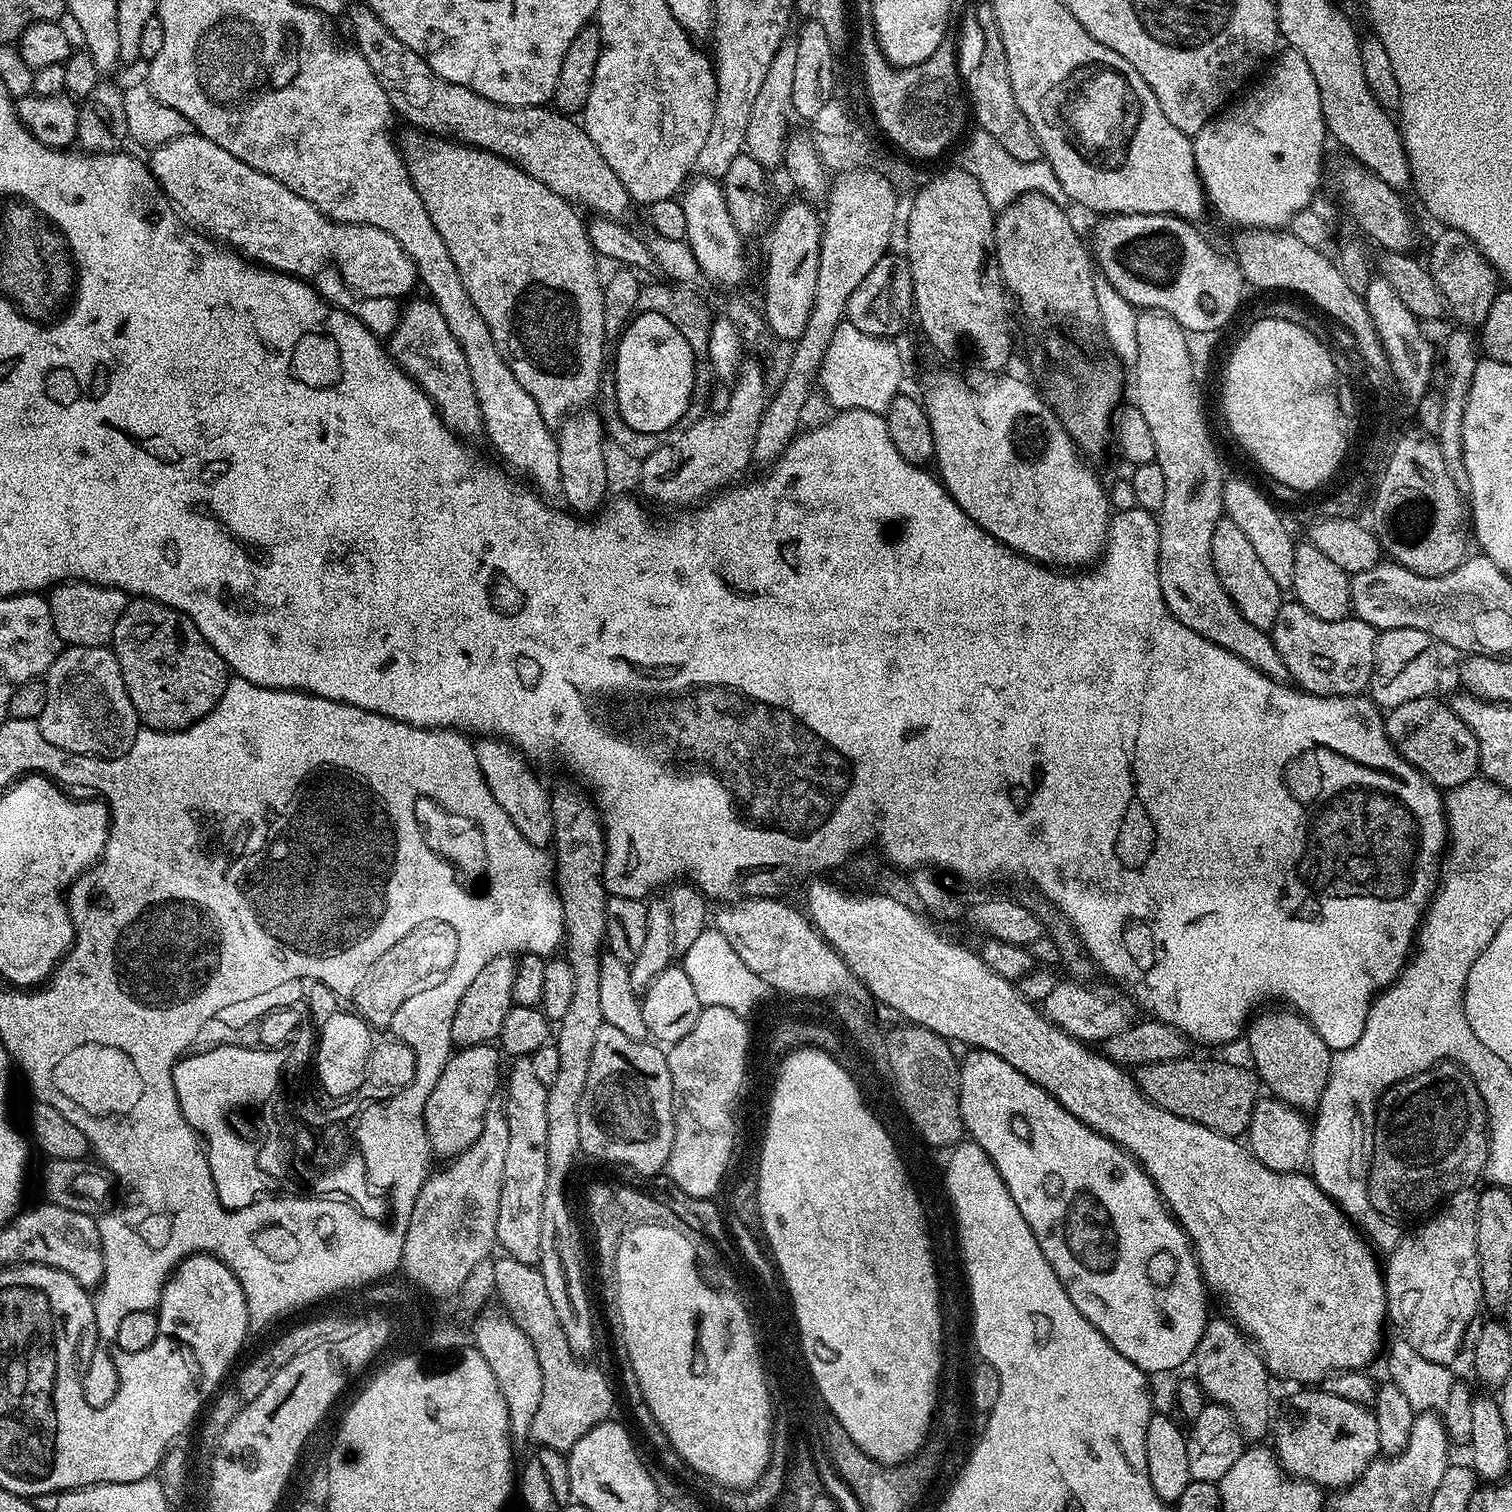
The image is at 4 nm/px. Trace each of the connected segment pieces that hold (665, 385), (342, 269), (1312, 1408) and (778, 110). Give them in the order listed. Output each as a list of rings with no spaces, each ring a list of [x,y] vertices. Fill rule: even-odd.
[[[640,312],[632,316],[616,345],[614,377],[618,410],[625,424],[648,433],[664,434],[667,428],[675,429],[683,421],[690,405],[698,367],[698,357],[690,342],[686,342],[678,326],[674,326],[674,322],[666,322],[662,314]]]
[[[189,134],[174,138],[160,147],[153,147],[150,154],[154,178],[185,221],[209,237],[231,246],[249,262],[271,268],[273,272],[284,272],[287,276],[301,278],[315,277],[321,268],[331,262],[357,297],[401,298],[404,295],[407,297],[412,287],[417,287],[416,267],[410,254],[406,254],[406,250],[402,250],[402,246],[398,246],[398,241],[390,238],[386,230],[365,224],[337,224],[310,202],[306,202],[306,198],[282,186],[282,182],[254,170],[254,166],[246,166],[246,162],[234,158],[230,150],[222,150],[222,146],[210,142],[210,138]]]
[[[1317,1390],[1294,1393],[1288,1413],[1279,1420],[1280,1417],[1275,1421],[1270,1440],[1273,1440],[1271,1443],[1281,1469],[1287,1475],[1295,1476],[1297,1480],[1309,1480],[1310,1483],[1319,1484],[1325,1489],[1339,1490],[1357,1480],[1368,1469],[1368,1465],[1381,1455],[1378,1446],[1378,1422],[1371,1407],[1346,1402],[1346,1398],[1334,1398],[1334,1394],[1329,1392]]]
[[[785,38],[778,46],[778,54],[766,72],[766,79],[754,97],[754,110],[750,110],[750,123],[746,126],[744,147],[747,155],[754,158],[764,169],[779,169],[784,162],[784,147],[790,135],[788,116],[793,115],[792,99],[794,98],[794,69],[798,58],[798,46],[795,39]]]

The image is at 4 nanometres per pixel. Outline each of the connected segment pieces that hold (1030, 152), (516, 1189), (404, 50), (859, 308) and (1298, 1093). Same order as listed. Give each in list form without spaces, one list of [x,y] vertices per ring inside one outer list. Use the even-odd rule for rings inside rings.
[[[984,2],[976,8],[976,24],[980,27],[980,36],[984,45],[980,48],[980,61],[976,69],[966,76],[966,100],[970,105],[971,115],[976,115],[978,128],[990,134],[1019,162],[1034,162],[1041,159],[1040,143],[1026,122],[1026,114],[1018,110],[1018,102],[1014,98],[1014,89],[1010,87],[1010,70],[1006,66],[1006,50],[1002,50],[1002,34],[998,34],[998,22],[994,18],[991,3]]]
[[[517,1056],[511,1061],[512,1069],[506,1072],[508,1093],[502,1096],[502,1107],[506,1114],[506,1126],[510,1128],[510,1143],[506,1149],[506,1170],[502,1182],[502,1198],[498,1206],[498,1230],[496,1243],[507,1255],[518,1262],[539,1265],[542,1246],[542,1200],[546,1194],[546,1098],[548,1084],[540,1081],[532,1056]]]
[[[356,2],[352,8],[352,36],[356,39],[354,41],[356,51],[362,54],[362,58],[366,58],[370,70],[374,70],[374,78],[378,78],[382,90],[386,90],[386,98],[391,102],[393,113],[399,119],[401,116],[417,129],[427,130],[432,134],[447,134],[473,148],[483,148],[485,152],[502,156],[505,160],[523,168],[550,190],[554,190],[554,194],[558,194],[563,200],[580,202],[601,217],[615,221],[625,219],[624,216],[629,212],[630,206],[632,207],[629,192],[622,185],[618,174],[607,165],[606,158],[599,153],[598,146],[591,141],[583,125],[572,121],[575,119],[571,115],[548,106],[507,108],[505,104],[490,102],[490,98],[482,98],[482,94],[466,86],[446,82],[446,78],[434,74],[428,63],[418,54],[414,54],[414,50],[406,46],[406,42],[398,42],[398,38],[390,34],[390,30],[378,18],[378,14],[374,14],[374,10],[370,10],[362,2]]]
[[[886,254],[880,259],[872,275],[863,280],[854,294],[850,294],[850,302],[844,311],[847,323],[858,326],[858,330],[866,334],[881,338],[896,338],[903,330],[904,323],[914,316],[910,266],[903,255],[892,255]]]
[[[1284,1006],[1272,1007],[1276,1008],[1261,1016],[1253,1015],[1246,1028],[1246,1040],[1248,1036],[1248,1044],[1252,1047],[1254,1071],[1259,1083],[1263,1087],[1265,1084],[1271,1095],[1305,1114],[1315,1113],[1322,1090],[1326,1090],[1334,1053],[1305,1016]]]

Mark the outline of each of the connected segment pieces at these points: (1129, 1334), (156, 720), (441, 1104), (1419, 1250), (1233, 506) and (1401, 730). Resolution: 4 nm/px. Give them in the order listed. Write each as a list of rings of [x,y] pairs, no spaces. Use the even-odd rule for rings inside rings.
[[[972,1050],[969,1053],[965,1060],[963,1057],[959,1065],[960,1117],[964,1119],[965,1133],[974,1143],[982,1146],[982,1150],[986,1150],[986,1154],[994,1162],[1002,1182],[1006,1182],[1006,1190],[1010,1190],[1010,1198],[1014,1198],[1014,1206],[1022,1210],[1026,1226],[1030,1226],[1042,1254],[1046,1254],[1046,1262],[1050,1262],[1054,1274],[1058,1274],[1058,1282],[1062,1282],[1070,1302],[1078,1306],[1081,1314],[1100,1331],[1106,1342],[1110,1342],[1110,1346],[1114,1346],[1114,1350],[1118,1350],[1118,1354],[1122,1354],[1122,1358],[1130,1358],[1130,1362],[1134,1362],[1134,1366],[1138,1366],[1144,1373],[1172,1372],[1175,1368],[1182,1367],[1187,1360],[1189,1363],[1195,1357],[1196,1347],[1210,1319],[1208,1313],[1210,1293],[1205,1285],[1204,1275],[1200,1272],[1196,1253],[1192,1251],[1192,1241],[1188,1239],[1184,1227],[1177,1222],[1168,1205],[1164,1203],[1164,1197],[1156,1189],[1156,1183],[1148,1177],[1139,1160],[1135,1160],[1130,1153],[1125,1152],[1110,1138],[1086,1126],[1086,1122],[1074,1118],[1074,1114],[1070,1114],[1070,1110],[1062,1106],[1062,1102],[1055,1100],[1042,1086],[1030,1082],[1026,1074],[1014,1070],[1010,1062],[998,1058],[998,1054],[994,1052]]]
[[[147,598],[129,599],[126,610],[122,610],[122,618],[118,618],[118,626],[114,626],[112,653],[118,658],[118,666],[122,670],[122,682],[126,682],[126,694],[130,694],[130,702],[136,715],[140,717],[143,727],[153,728],[159,732],[181,732],[198,723],[206,714],[210,714],[218,706],[222,694],[226,694],[226,686],[230,679],[230,669],[202,638],[202,630],[194,626],[194,622],[184,612],[174,610],[157,600]]]
[[[491,1043],[475,1044],[453,1051],[452,1057],[446,1062],[446,1070],[442,1070],[442,1078],[434,1082],[434,1090],[430,1090],[425,1106],[428,1145],[437,1157],[451,1158],[458,1155],[476,1141],[478,1134],[482,1134],[484,1115],[497,1099],[496,1087],[502,1084],[500,1056],[501,1049]]]
[[[1473,1187],[1460,1188],[1451,1194],[1446,1201],[1412,1232],[1408,1231],[1401,1237],[1399,1243],[1395,1245],[1392,1251],[1387,1255],[1384,1264],[1385,1292],[1388,1300],[1388,1316],[1402,1324],[1403,1339],[1414,1348],[1415,1352],[1422,1355],[1430,1362],[1438,1362],[1439,1364],[1451,1365],[1453,1359],[1457,1356],[1464,1338],[1478,1312],[1481,1311],[1483,1305],[1483,1292],[1481,1290],[1481,1268],[1480,1259],[1477,1256],[1477,1191]]]
[[[1228,478],[1224,482],[1224,516],[1232,520],[1234,526],[1242,530],[1242,534],[1246,534],[1246,539],[1250,546],[1254,546],[1263,568],[1270,574],[1270,578],[1274,578],[1274,582],[1278,582],[1280,589],[1291,589],[1297,541],[1292,540],[1279,510],[1250,481]]]
[[[1435,695],[1414,698],[1414,702],[1402,702],[1402,706],[1387,709],[1384,716],[1384,733],[1400,755],[1406,757],[1423,776],[1441,790],[1462,786],[1473,779],[1480,767],[1478,738],[1458,718],[1451,703],[1436,700]]]

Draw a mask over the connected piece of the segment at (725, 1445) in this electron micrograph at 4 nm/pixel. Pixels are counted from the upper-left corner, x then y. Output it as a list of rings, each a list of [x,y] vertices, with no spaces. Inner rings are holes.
[[[662,1222],[638,1224],[629,1228],[620,1238],[617,1252],[617,1296],[615,1311],[620,1311],[620,1328],[624,1331],[624,1352],[628,1355],[627,1367],[634,1370],[634,1378],[638,1378],[638,1386],[642,1390],[642,1398],[646,1406],[650,1406],[650,1414],[662,1426],[668,1444],[681,1455],[689,1469],[708,1472],[709,1478],[724,1480],[725,1486],[746,1486],[748,1480],[756,1480],[764,1468],[764,1456],[768,1456],[768,1396],[764,1396],[764,1380],[760,1380],[760,1364],[756,1364],[756,1344],[752,1344],[752,1328],[748,1328],[748,1316],[740,1312],[740,1304],[736,1300],[728,1300],[728,1296],[716,1296],[716,1292],[708,1292],[700,1280],[696,1280],[696,1268],[692,1268],[692,1248],[688,1244],[693,1237],[680,1233],[679,1227],[671,1228]]]

